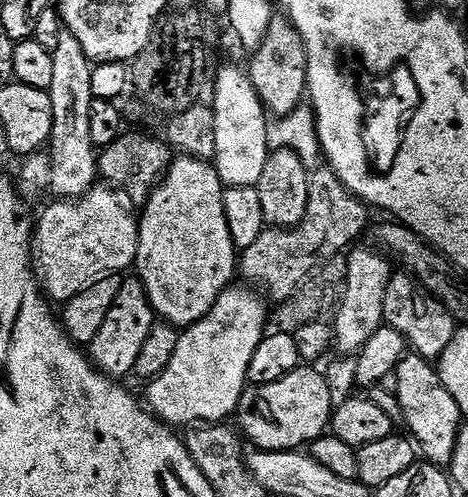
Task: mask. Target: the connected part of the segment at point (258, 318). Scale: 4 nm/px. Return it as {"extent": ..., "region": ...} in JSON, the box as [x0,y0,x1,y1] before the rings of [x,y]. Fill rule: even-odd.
{"extent":[148,286,271,426],"region":[[[230,286],[219,294],[215,306],[197,324],[191,324],[177,337],[175,354],[171,362],[167,362],[167,370],[155,379],[148,381],[148,407],[154,416],[170,426],[196,426],[202,422],[216,424],[225,422],[236,413],[241,404],[241,395],[249,384],[249,367],[255,350],[259,350],[259,342],[267,335],[265,319],[270,319],[271,312],[265,309],[266,301],[260,291],[249,288]]]}

